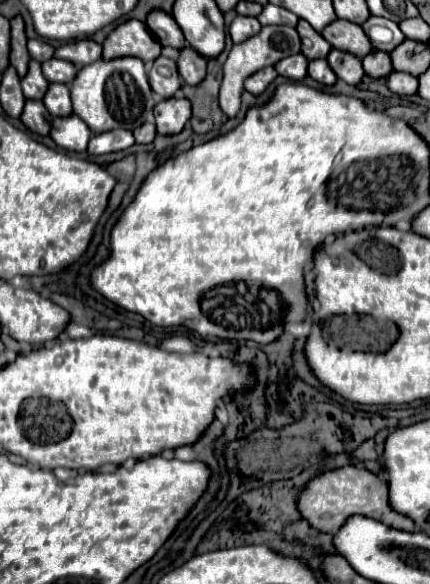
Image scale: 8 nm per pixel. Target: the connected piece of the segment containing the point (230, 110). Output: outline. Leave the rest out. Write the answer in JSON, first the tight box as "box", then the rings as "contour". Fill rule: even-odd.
{"box":[219,25,301,117],"contour":[[[267,25],[261,27],[261,31],[241,43],[235,43],[229,51],[229,57],[223,65],[223,81],[221,81],[221,89],[219,89],[219,107],[225,115],[235,117],[241,105],[241,91],[243,91],[243,79],[247,75],[253,75],[255,71],[267,67],[267,65],[275,65],[279,59],[285,59],[289,55],[299,53],[301,41],[299,35],[293,27],[287,25]]]}

